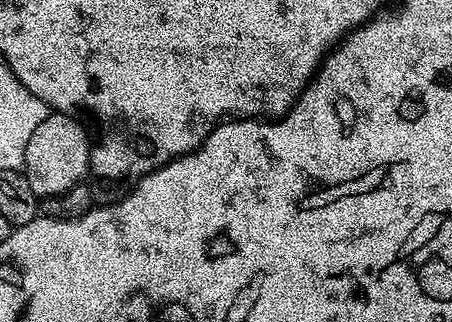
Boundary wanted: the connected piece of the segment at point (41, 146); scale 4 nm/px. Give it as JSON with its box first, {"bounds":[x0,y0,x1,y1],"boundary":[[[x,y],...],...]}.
{"bounds":[25,111,92,198],"boundary":[[[52,111],[46,118],[45,122],[41,122],[41,126],[37,126],[37,131],[33,133],[33,138],[29,138],[29,146],[25,150],[25,169],[29,178],[29,186],[33,186],[33,194],[40,198],[50,198],[52,196],[60,196],[71,189],[74,184],[82,184],[89,176],[91,166],[91,145],[92,137],[87,137],[87,132],[78,124],[74,115],[66,112]]]}

